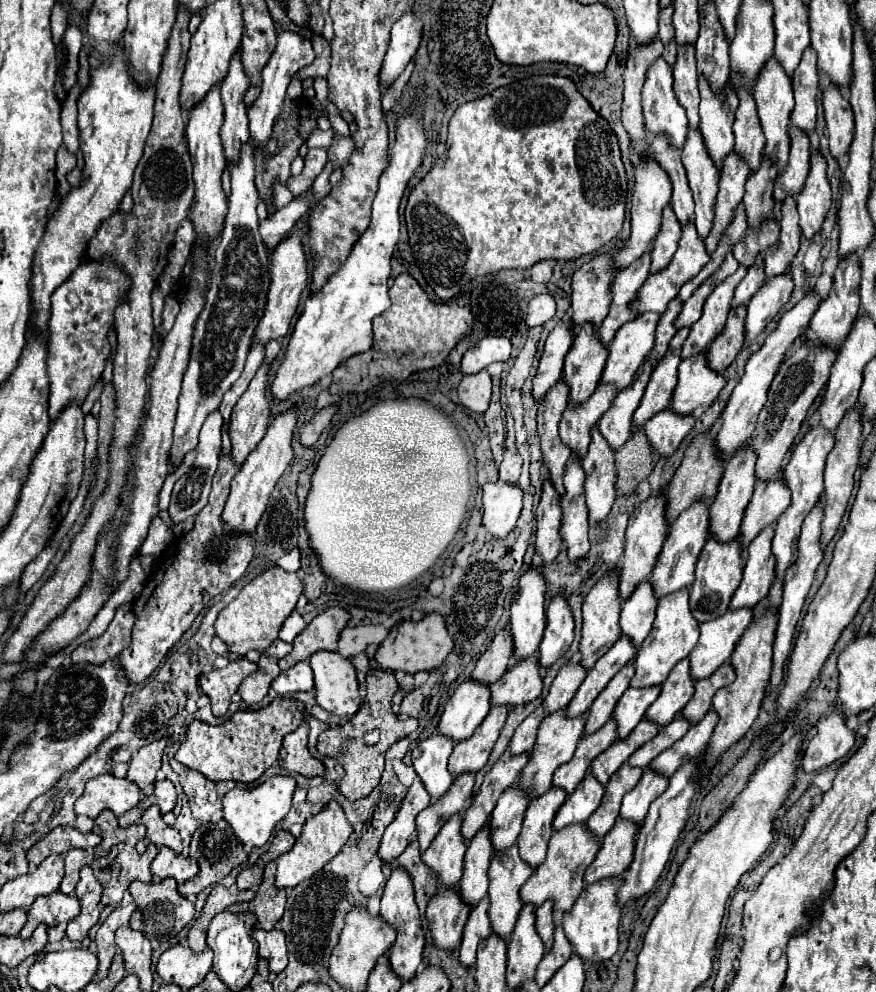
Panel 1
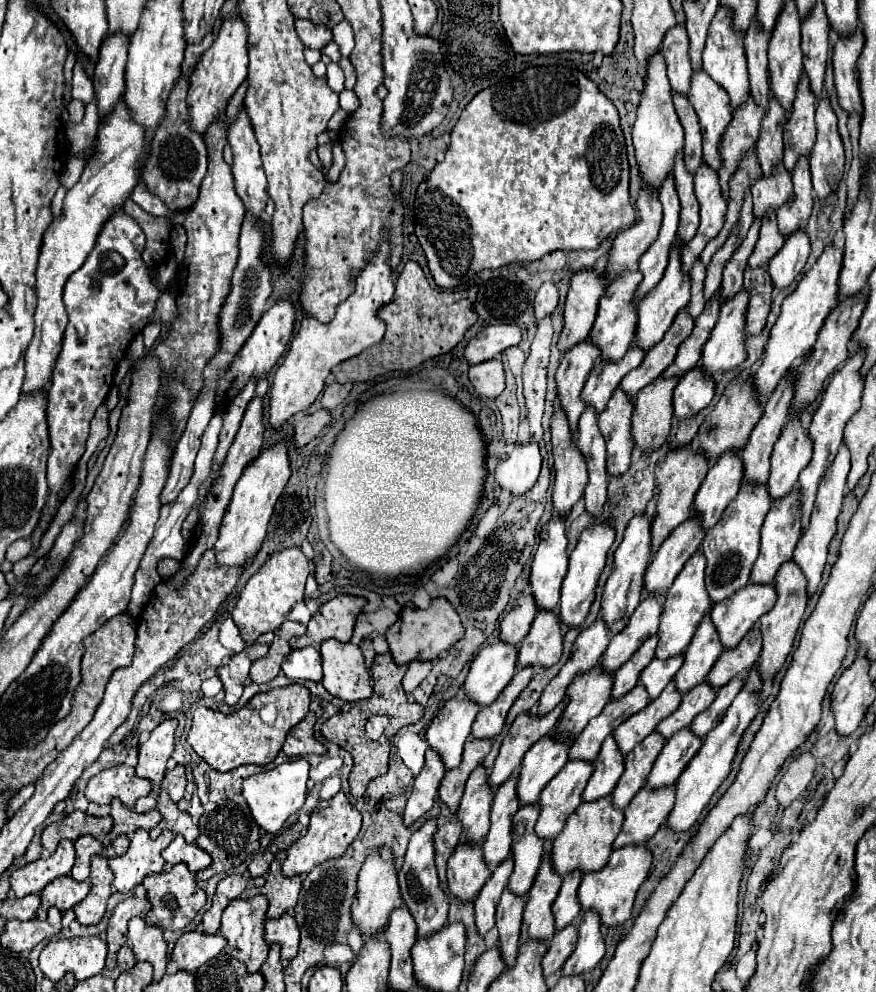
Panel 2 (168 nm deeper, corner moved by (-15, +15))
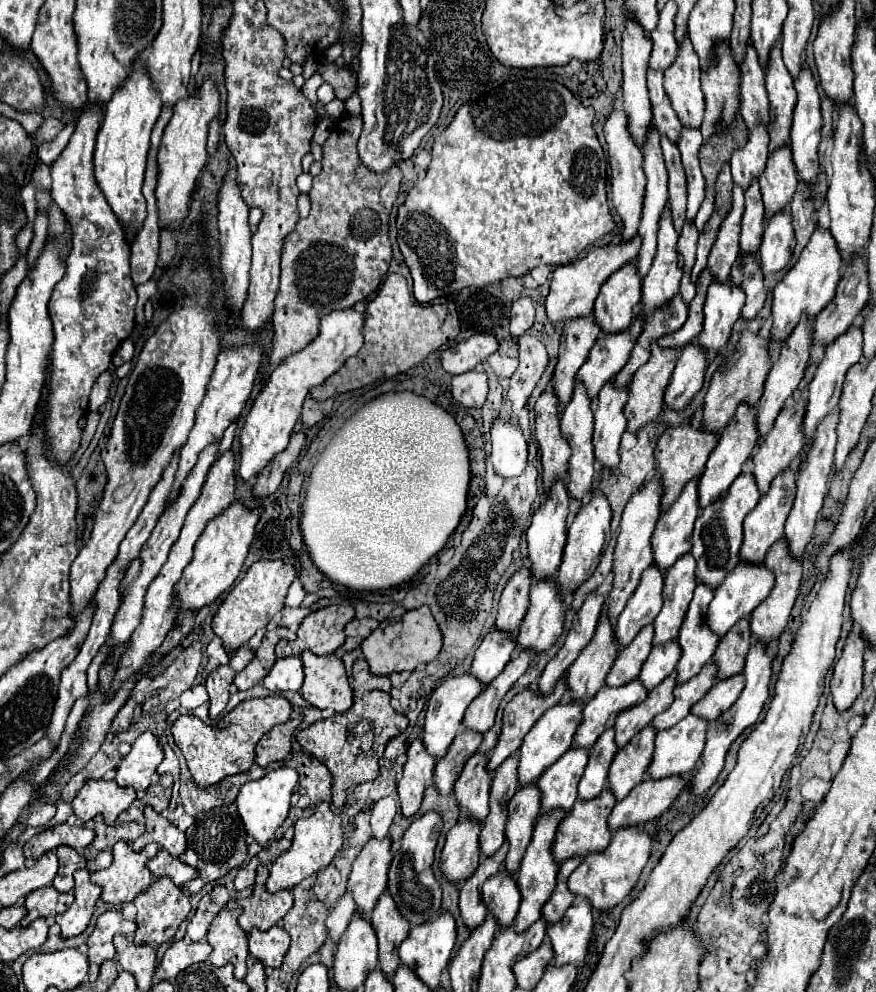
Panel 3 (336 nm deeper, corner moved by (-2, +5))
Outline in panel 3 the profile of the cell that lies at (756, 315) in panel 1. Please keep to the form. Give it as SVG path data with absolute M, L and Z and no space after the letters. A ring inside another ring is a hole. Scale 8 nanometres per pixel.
M782 211L780 215L774 215L764 229L762 245L760 245L760 263L762 273L772 275L790 265L792 253L796 247L794 227L792 227L792 215L788 211Z

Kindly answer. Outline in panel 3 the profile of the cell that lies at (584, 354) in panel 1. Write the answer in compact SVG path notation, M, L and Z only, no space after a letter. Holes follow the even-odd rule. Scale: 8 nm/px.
M626 263L602 285L594 305L594 321L606 335L630 327L634 309L640 303L640 287L642 279L636 273L634 263Z

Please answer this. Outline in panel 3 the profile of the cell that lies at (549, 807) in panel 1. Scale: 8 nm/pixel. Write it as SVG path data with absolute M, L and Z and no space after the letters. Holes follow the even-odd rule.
M570 749L562 759L554 763L554 767L548 767L546 773L542 773L542 779L536 781L536 787L540 789L540 803L542 813L550 813L560 809L562 813L568 813L578 799L576 787L584 773L588 761L588 751Z

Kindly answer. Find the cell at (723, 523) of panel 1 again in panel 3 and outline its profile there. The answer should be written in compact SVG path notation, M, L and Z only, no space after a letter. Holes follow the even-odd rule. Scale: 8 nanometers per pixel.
M802 317L800 323L796 325L796 329L792 331L792 335L784 341L784 345L780 349L780 357L768 373L768 379L766 379L766 385L764 385L764 395L760 397L758 409L756 409L756 429L758 429L760 439L770 431L770 427L774 427L774 419L782 411L784 401L794 393L794 389L798 387L798 383L804 377L804 369L806 369L806 363L808 363L808 357L810 357L810 343L812 343L810 337L812 337L812 323Z

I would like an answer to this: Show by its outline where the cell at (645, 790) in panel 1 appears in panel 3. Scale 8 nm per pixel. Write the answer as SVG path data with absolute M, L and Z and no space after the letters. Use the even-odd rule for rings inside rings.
M688 715L676 727L656 735L656 751L648 767L650 779L690 773L704 749L708 723L696 715Z

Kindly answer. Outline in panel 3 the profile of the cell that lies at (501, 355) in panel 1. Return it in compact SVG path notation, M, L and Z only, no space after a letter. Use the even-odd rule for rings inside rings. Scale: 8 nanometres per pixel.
M476 333L470 339L446 349L442 353L442 367L450 375L466 373L466 371L474 369L476 365L480 365L482 361L486 361L492 353L496 353L498 347L500 347L500 343L494 335Z

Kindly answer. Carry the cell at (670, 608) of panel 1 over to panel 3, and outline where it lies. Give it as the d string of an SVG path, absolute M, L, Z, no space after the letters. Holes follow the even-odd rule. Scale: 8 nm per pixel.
M686 553L664 575L664 607L654 621L654 645L664 645L678 637L694 589L694 557Z

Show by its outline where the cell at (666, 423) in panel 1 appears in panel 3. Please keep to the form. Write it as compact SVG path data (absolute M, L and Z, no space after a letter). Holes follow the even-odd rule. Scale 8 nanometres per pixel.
M686 345L670 377L670 385L666 387L664 393L666 407L674 411L686 409L694 395L704 385L704 371L706 371L706 353L698 345Z

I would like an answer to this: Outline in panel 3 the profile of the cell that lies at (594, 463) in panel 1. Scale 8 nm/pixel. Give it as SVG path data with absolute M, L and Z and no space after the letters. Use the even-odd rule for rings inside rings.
M606 383L598 395L598 407L594 411L594 455L602 467L618 467L620 437L626 431L626 417L622 413L628 391L616 389Z

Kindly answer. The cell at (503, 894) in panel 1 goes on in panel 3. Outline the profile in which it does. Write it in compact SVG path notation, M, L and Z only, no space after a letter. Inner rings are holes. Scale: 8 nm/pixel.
M532 783L528 787L520 787L508 805L506 819L506 839L510 843L504 869L514 875L520 869L524 851L532 839L532 829L540 813L540 795L538 787Z

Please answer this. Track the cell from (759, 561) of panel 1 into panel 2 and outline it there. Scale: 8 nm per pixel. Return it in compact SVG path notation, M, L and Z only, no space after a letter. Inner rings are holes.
M795 487L791 493L787 493L787 497L773 501L769 513L765 515L765 521L761 527L761 549L759 549L759 557L753 565L751 583L771 583L777 575L777 569L793 557L793 549L795 549L801 533L803 533L801 531L801 491L799 491L799 487Z

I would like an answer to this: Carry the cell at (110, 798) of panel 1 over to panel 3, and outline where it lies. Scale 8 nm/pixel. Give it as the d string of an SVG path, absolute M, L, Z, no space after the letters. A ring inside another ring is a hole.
M100 779L100 781L88 781L88 783L84 783L84 787L78 791L78 795L72 801L72 809L74 809L74 815L80 821L90 821L90 819L94 819L94 815L100 813L108 825L114 825L116 819L118 819L118 815L124 809L128 809L134 799L136 799L134 787L120 787L116 781Z

